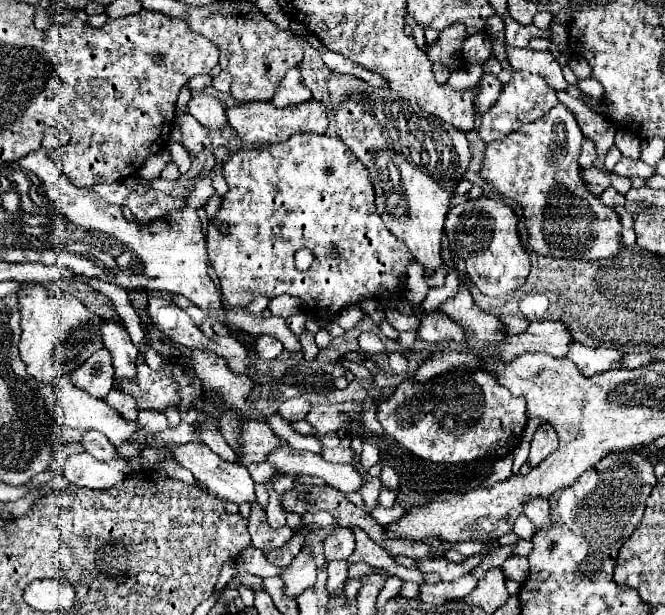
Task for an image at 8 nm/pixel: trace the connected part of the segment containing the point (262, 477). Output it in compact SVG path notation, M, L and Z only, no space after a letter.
M252 462L248 464L248 470L256 482L270 482L270 476L276 474L276 470L268 462Z

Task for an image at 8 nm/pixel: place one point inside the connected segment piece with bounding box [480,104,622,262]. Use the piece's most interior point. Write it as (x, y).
(537, 166)

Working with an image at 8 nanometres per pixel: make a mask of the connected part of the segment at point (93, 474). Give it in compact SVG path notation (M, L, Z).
M88 452L68 456L62 470L64 470L64 476L70 480L70 484L98 488L98 490L112 488L114 484L122 482L130 474L128 464L124 460L100 462Z

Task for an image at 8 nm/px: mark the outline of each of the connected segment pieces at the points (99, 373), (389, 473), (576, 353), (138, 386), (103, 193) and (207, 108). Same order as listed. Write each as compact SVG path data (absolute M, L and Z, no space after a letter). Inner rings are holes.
M102 348L84 364L80 364L70 378L78 388L86 390L88 394L106 398L112 390L112 386L106 386L106 378L112 380L112 354L108 352L108 348Z
M384 464L384 468L382 468L382 474L380 474L380 480L382 480L382 484L388 488L388 490L392 490L392 492L400 492L400 484L398 484L398 476L396 476L396 472L392 470L392 468L388 468L388 464Z
M576 342L568 352L568 358L580 368L580 372L584 376L594 376L594 374L612 370L612 368L618 368L620 356L622 356L622 352L618 352L618 350L588 348L580 342Z
M140 354L140 360L136 362L136 366L138 366L138 374L136 374L136 378L132 378L132 380L122 380L122 382L116 384L116 386L120 386L122 392L134 396L136 402L138 402L138 408L140 408L140 410L160 410L160 412L162 412L168 404L178 404L176 380L172 378L168 366L166 366L164 370L154 372L154 370L150 370L150 368L146 366L142 354Z
M116 182L116 184L96 184L96 188L92 188L102 200L106 200L108 204L118 204L122 206L124 200L128 198L130 190L126 188L124 182Z
M198 94L188 102L188 112L192 112L192 116L196 116L196 120L210 128L210 130L218 130L224 126L226 116L224 116L224 104L208 94Z

